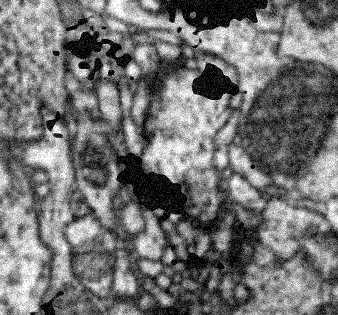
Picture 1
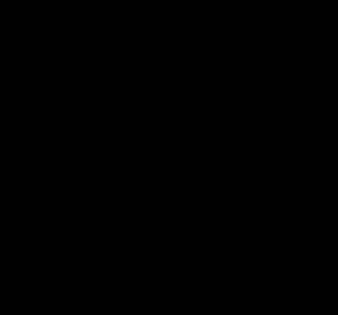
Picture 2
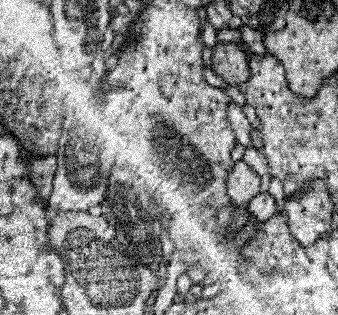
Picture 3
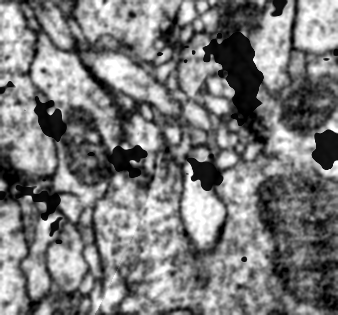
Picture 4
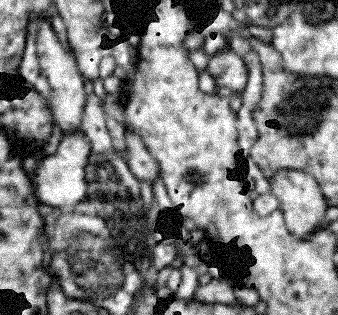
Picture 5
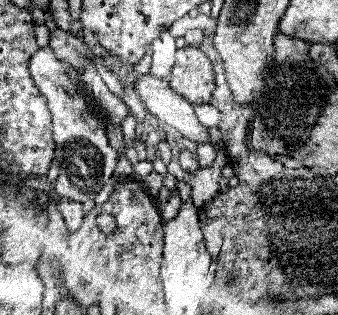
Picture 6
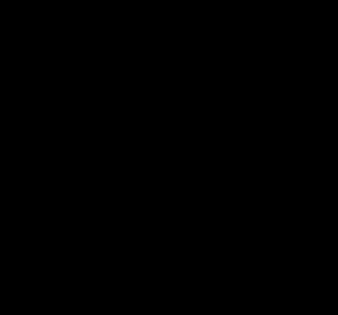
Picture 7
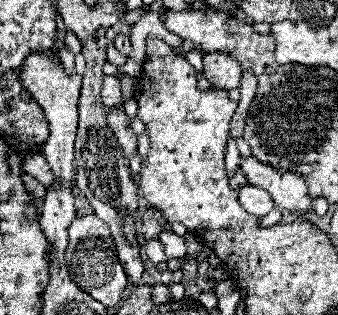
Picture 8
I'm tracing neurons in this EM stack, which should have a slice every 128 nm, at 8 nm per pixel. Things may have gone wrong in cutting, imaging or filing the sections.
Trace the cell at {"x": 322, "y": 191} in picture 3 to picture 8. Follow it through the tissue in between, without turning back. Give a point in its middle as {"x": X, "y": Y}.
{"x": 290, "y": 192}

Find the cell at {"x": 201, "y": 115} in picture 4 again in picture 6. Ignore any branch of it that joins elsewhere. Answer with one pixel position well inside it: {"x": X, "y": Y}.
{"x": 189, "y": 163}

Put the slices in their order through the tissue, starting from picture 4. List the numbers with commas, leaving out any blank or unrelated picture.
4, 6, 1, 8, 5, 3

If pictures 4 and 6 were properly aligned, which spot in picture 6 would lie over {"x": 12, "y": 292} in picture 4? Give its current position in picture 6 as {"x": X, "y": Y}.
{"x": 21, "y": 300}

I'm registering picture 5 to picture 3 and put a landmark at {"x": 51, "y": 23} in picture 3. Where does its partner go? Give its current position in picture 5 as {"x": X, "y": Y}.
{"x": 59, "y": 26}

